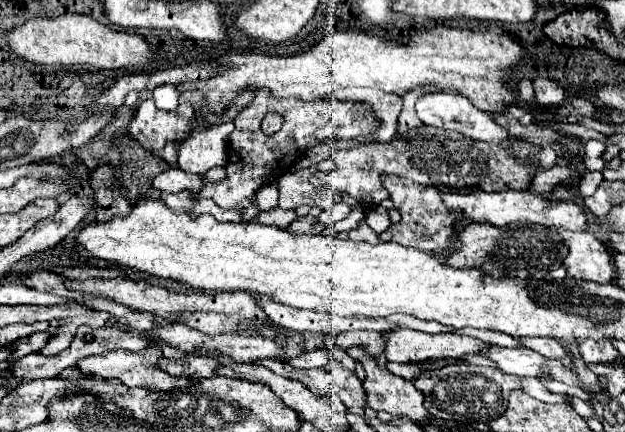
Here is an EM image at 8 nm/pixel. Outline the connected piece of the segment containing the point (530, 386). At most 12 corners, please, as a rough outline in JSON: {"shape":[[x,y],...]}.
{"shape":[[521,379],[521,389],[539,401],[557,403],[539,379]]}

